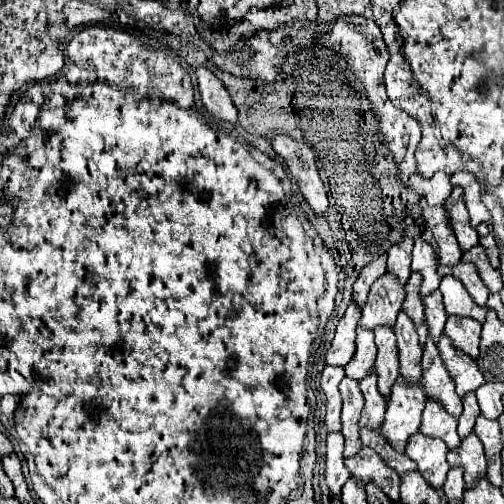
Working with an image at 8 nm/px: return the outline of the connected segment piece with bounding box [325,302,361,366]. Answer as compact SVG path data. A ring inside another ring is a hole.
M351 302L345 316L337 324L335 338L325 356L325 362L329 366L347 366L351 362L351 358L355 354L355 330L357 330L359 316L361 316L361 310L355 308L355 304Z

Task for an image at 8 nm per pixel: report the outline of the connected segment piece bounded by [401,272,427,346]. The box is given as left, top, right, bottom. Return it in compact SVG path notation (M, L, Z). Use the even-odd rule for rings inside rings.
M411 272L411 278L405 286L407 296L405 296L405 302L403 302L401 310L413 320L413 324L417 328L417 334L419 334L419 344L425 346L425 342L427 342L427 322L423 320L423 306L421 306L423 300L419 296L419 284L421 284L419 272Z

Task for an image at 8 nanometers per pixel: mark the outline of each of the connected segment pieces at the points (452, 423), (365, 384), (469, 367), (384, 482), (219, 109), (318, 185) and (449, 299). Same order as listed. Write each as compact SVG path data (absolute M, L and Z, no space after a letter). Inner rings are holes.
M433 400L425 404L419 432L429 438L441 438L449 446L449 450L461 444L461 438L457 436L457 418L447 416L447 412L443 412L443 408L439 408L439 404L435 404Z
M371 372L371 376L363 378L359 382L361 394L365 398L365 406L359 418L359 428L367 426L371 430L379 430L383 424L383 414L385 414L385 404L383 398L379 396L379 390L375 388L375 372Z
M443 336L437 342L437 350L439 350L439 356L441 356L449 376L453 378L455 390L461 398L469 392L475 392L485 382L477 364L471 362L469 356L455 352L455 348L451 348L451 340L447 340L447 336Z
M363 448L351 460L345 460L345 466L361 486L373 482L391 502L399 500L401 478L395 476L395 472L391 472L391 468L387 468L387 464L383 464L383 460L371 452L371 448Z
M203 66L197 68L197 80L199 80L201 102L207 108L207 112L225 122L237 122L237 108L233 106L233 100L225 90L223 82Z
M275 136L273 150L277 152L277 156L283 158L291 176L297 180L299 192L303 194L307 204L313 208L313 212L327 214L327 206L329 206L327 192L319 178L315 156L313 156L311 148L289 136Z
M445 276L439 290L443 294L447 314L467 316L467 318L473 318L477 322L485 322L487 308L471 304L471 296L467 296L467 292L463 292L463 284L459 284L459 280L455 280L453 276L449 276L449 278Z

